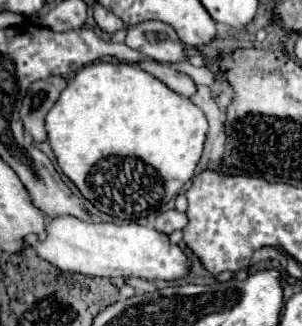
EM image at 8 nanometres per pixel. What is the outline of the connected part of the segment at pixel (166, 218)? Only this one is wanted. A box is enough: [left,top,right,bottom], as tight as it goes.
[155,209,187,235]

